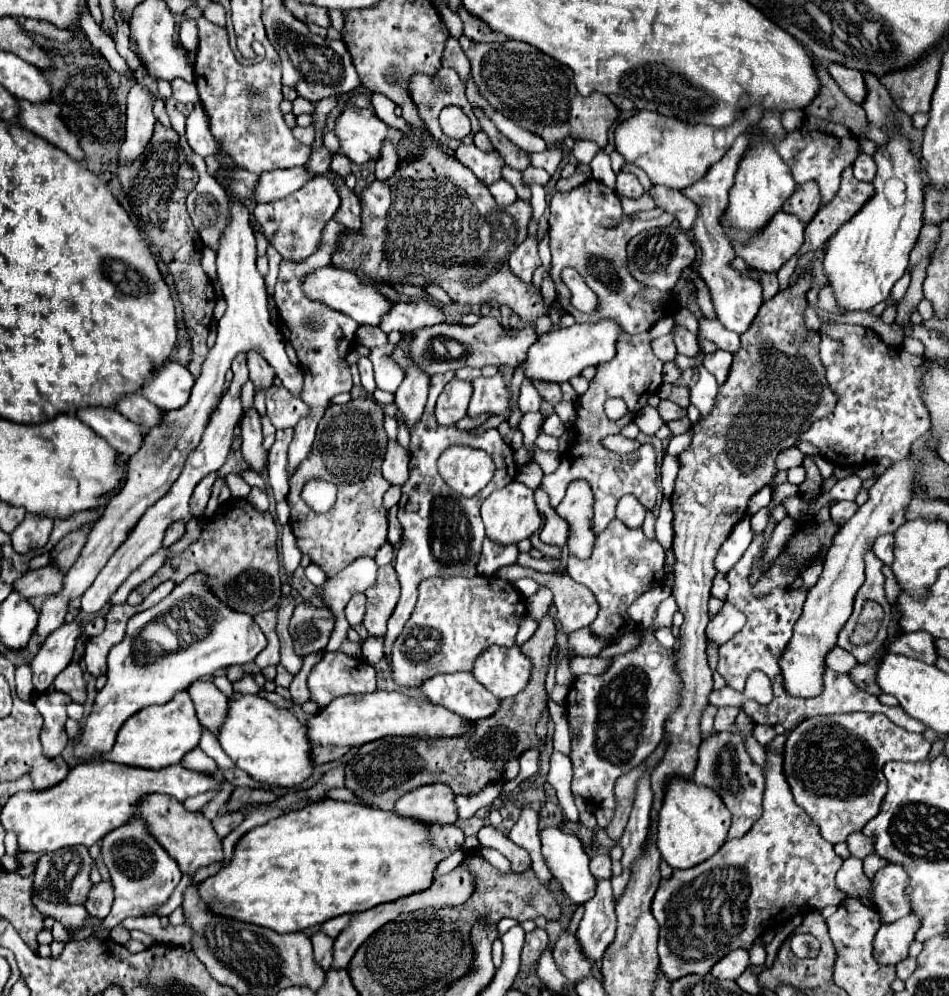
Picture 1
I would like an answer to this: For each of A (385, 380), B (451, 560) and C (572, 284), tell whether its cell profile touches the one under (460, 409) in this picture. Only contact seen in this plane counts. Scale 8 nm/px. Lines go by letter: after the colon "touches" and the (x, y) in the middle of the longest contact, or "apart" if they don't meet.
A: apart
B: touches (435, 406)
C: apart

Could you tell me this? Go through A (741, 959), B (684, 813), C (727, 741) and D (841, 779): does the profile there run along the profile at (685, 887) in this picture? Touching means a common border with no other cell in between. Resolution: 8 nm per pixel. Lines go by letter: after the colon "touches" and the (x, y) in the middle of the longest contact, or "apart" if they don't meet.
A: touches (727, 954)
B: touches (702, 861)
C: touches (760, 815)
D: touches (801, 806)

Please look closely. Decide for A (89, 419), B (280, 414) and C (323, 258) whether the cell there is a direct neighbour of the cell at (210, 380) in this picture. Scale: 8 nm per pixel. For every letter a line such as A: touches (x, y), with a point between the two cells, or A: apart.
A: touches (138, 447)
B: touches (288, 391)
C: touches (303, 378)

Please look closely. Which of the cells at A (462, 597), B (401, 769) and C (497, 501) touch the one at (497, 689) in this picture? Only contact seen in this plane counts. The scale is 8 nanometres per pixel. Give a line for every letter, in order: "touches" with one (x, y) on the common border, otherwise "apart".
A: touches (485, 648)
B: touches (529, 675)
C: apart

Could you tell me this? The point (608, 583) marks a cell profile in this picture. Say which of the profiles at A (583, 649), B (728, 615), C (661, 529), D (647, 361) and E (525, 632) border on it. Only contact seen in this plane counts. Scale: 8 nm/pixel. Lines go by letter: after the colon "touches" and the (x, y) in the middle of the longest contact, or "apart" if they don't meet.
A: touches (595, 636)
B: apart
C: touches (660, 544)
D: touches (605, 526)
E: apart

